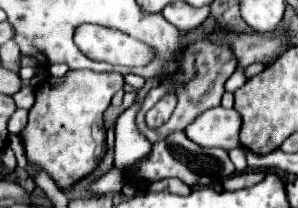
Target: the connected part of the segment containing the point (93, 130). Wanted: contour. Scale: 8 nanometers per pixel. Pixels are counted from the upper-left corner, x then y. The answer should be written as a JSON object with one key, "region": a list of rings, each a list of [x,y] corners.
{"region":[[[76,69],[60,79],[48,77],[42,81],[34,91],[36,101],[28,125],[20,131],[28,159],[26,173],[32,177],[36,169],[42,169],[62,191],[94,173],[106,153],[104,111],[122,87],[124,77],[120,73],[94,73],[90,69]]]}

